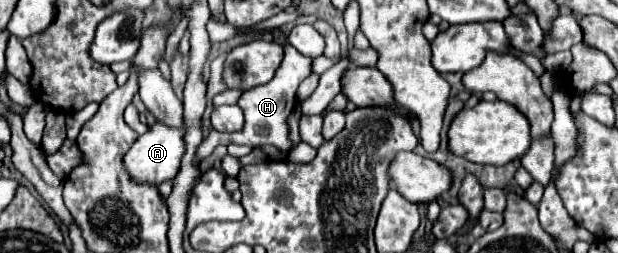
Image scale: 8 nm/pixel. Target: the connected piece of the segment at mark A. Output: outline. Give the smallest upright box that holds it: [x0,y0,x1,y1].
[125,122,185,184]

